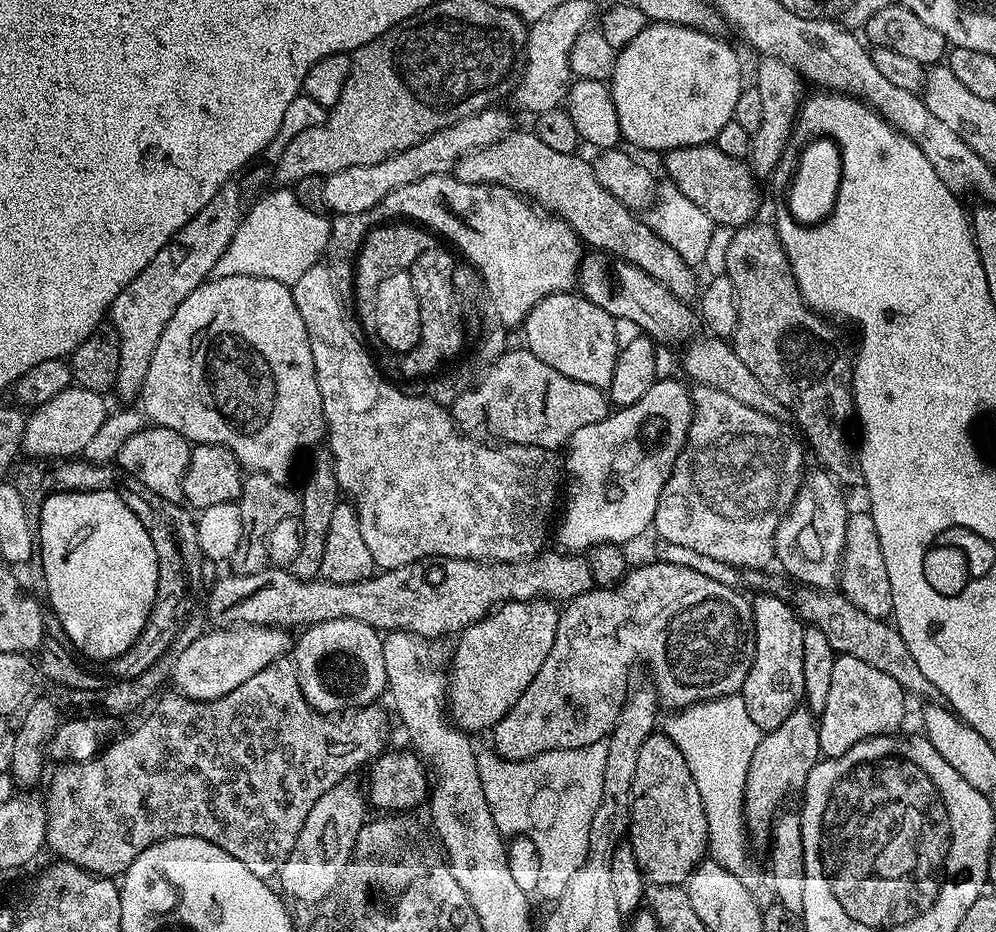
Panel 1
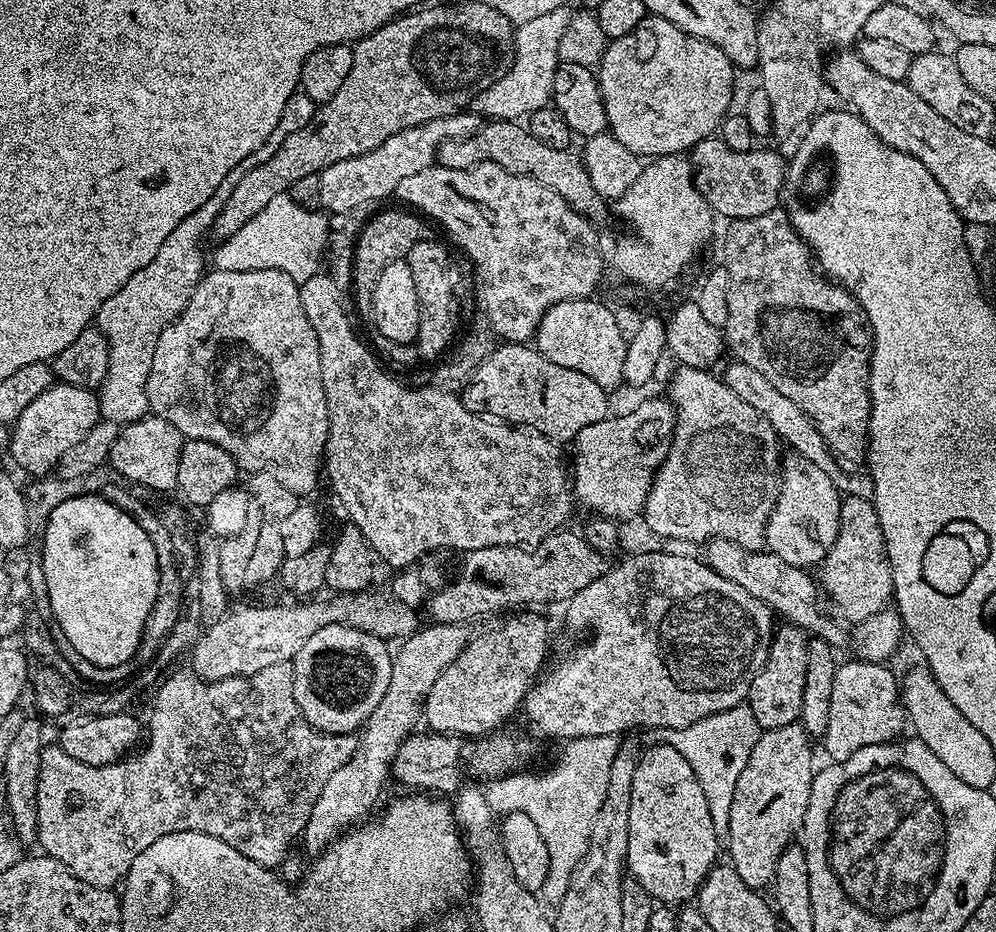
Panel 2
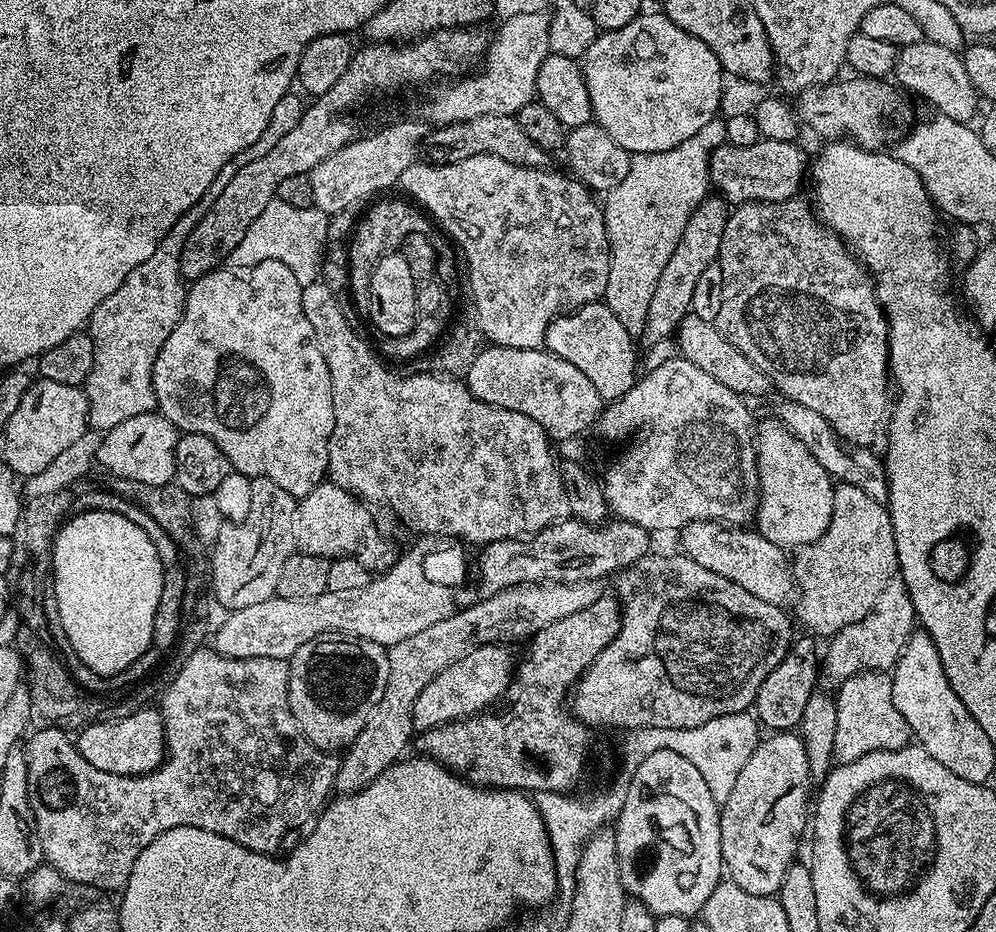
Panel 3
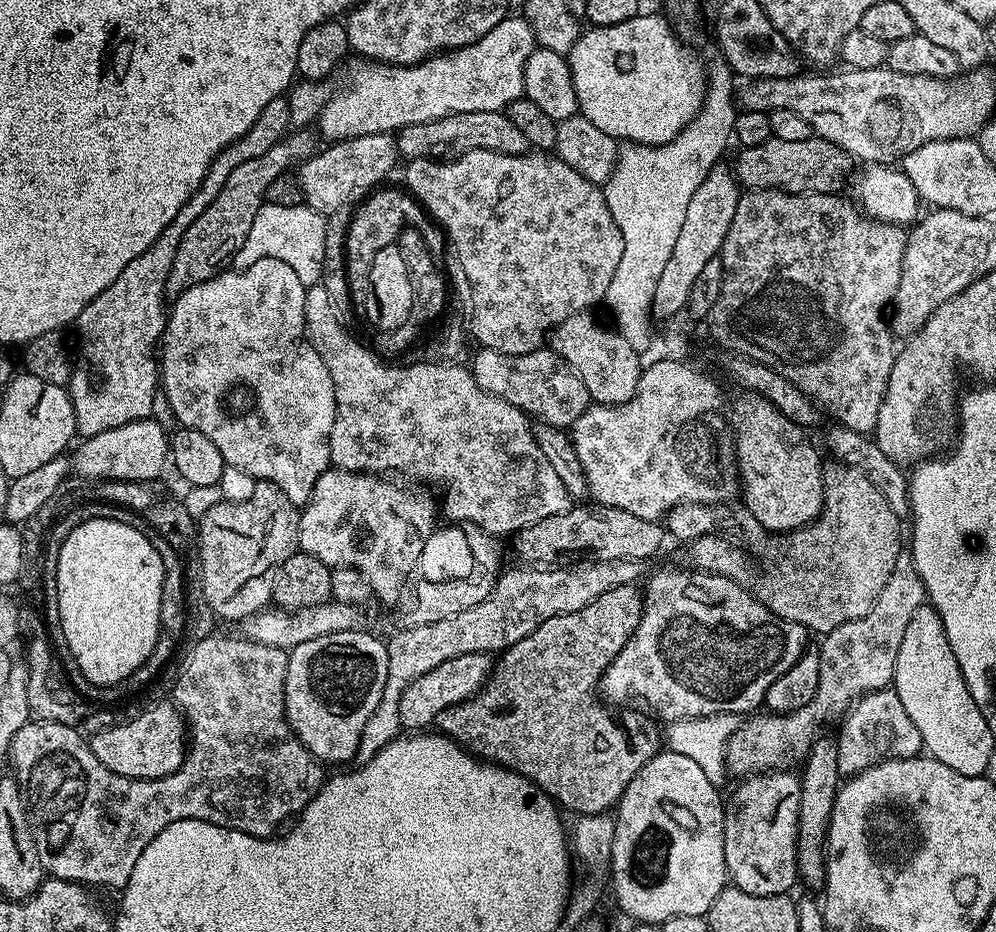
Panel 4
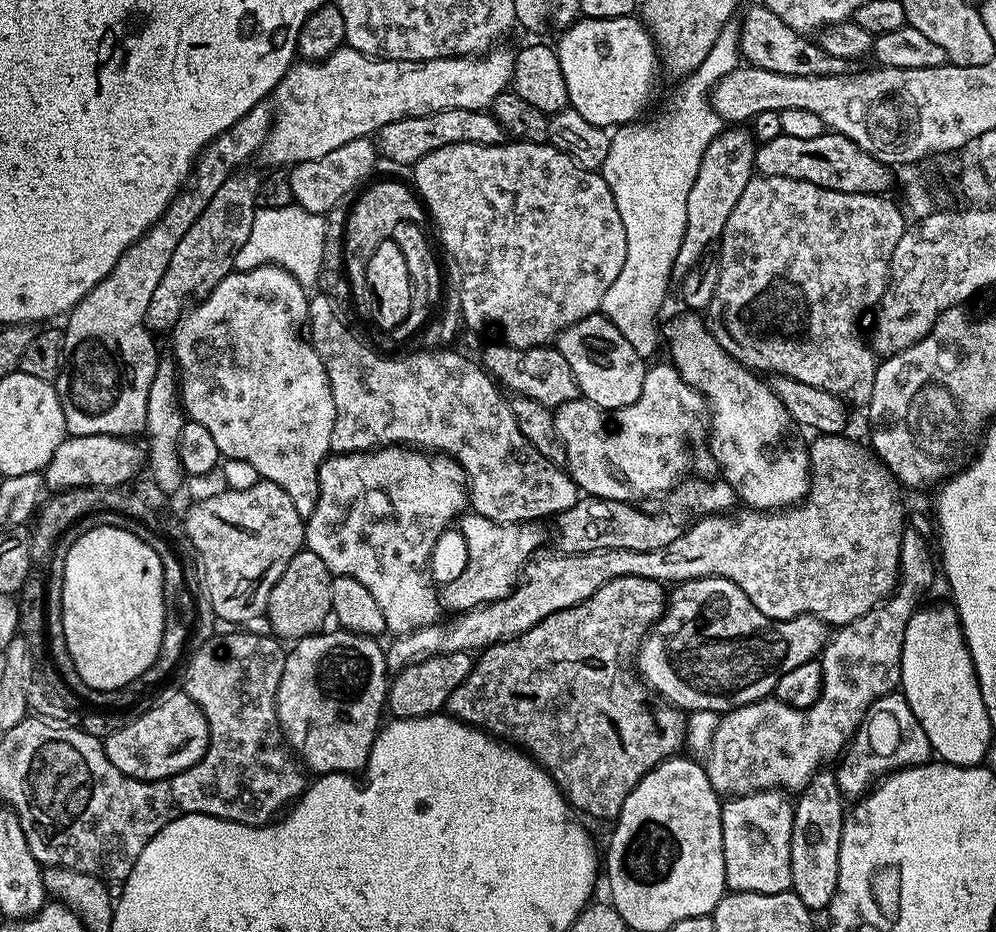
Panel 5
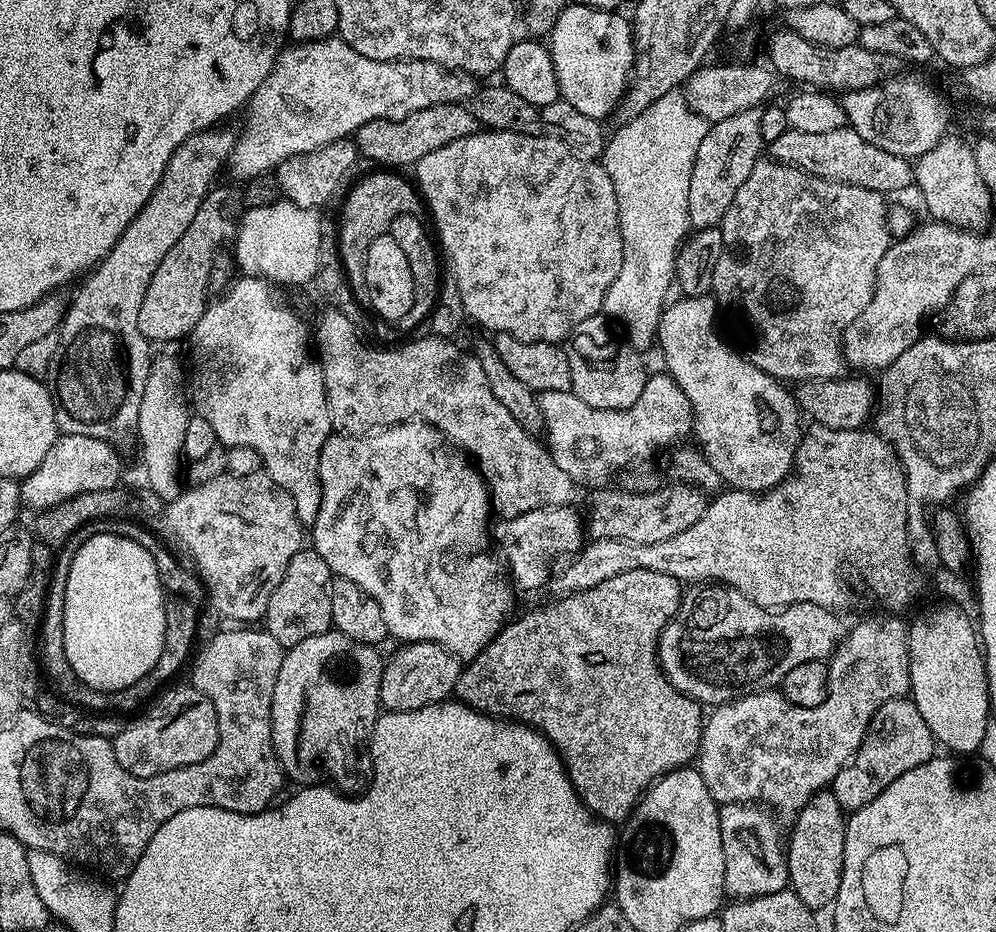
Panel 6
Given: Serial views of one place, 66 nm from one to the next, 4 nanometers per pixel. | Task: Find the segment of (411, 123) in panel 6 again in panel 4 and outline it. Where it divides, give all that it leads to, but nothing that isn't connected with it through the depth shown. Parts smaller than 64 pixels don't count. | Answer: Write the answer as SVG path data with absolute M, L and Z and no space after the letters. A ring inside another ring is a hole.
M478 110L474 114L450 114L446 118L438 118L430 122L418 122L414 126L406 126L395 133L397 153L405 161L409 160L447 160L466 154L470 150L494 150L498 154L507 156L522 156L529 151L530 145L526 134L510 122L510 118L504 112L491 112L490 110Z

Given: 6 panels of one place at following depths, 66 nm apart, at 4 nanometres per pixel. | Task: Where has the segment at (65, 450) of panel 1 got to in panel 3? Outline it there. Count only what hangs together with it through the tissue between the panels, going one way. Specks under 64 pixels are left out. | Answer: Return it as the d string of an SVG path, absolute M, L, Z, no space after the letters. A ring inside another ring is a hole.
M36 378L29 383L26 394L18 402L10 422L2 430L4 436L3 463L8 465L13 474L27 478L46 470L62 450L67 450L82 434L89 431L88 403L83 387L63 384L43 378Z

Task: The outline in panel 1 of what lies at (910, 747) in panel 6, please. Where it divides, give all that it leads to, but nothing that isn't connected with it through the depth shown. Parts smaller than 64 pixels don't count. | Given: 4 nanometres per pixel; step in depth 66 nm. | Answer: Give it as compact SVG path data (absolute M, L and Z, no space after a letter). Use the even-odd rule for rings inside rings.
M837 655L830 681L830 694L826 697L826 710L818 718L820 733L820 754L824 758L838 758L858 742L871 736L890 736L901 731L900 723L904 720L904 699L906 693L890 674L882 674L874 666L861 662L859 658Z

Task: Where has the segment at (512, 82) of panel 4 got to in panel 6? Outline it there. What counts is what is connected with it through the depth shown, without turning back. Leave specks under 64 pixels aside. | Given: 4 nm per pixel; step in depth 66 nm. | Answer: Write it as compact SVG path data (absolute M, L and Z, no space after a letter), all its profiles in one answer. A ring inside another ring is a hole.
M339 38L306 40L293 43L291 46L285 47L280 55L276 57L276 64L270 70L270 74L262 82L262 86L258 86L258 90L252 95L252 99L246 105L248 129L245 130L244 136L242 132L242 135L237 139L234 150L228 155L228 163L226 165L227 175L230 174L234 179L240 180L236 182L247 182L254 179L255 176L271 173L282 162L286 162L286 158L294 158L294 154L306 154L310 150L324 148L335 140L351 137L362 125L371 120L401 120L406 118L406 114L417 112L418 110L426 110L426 106L468 102L471 101L473 94L478 90L477 81L469 73L443 68L442 65L435 64L429 60L375 60L374 58L366 58L366 54L358 54L358 50L354 50L345 40Z

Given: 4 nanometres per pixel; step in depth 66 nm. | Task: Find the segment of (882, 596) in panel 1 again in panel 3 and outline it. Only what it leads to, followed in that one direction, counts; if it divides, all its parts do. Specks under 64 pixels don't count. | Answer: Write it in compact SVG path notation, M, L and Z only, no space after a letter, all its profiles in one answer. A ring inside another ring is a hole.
M840 482L833 487L833 492L834 510L826 534L812 544L805 544L790 560L790 575L795 587L800 587L804 595L796 604L795 619L800 619L809 628L805 628L809 633L823 638L831 638L838 630L866 618L874 602L878 602L878 594L882 594L886 582L894 579L898 572L894 526L887 507L870 498L856 485Z

